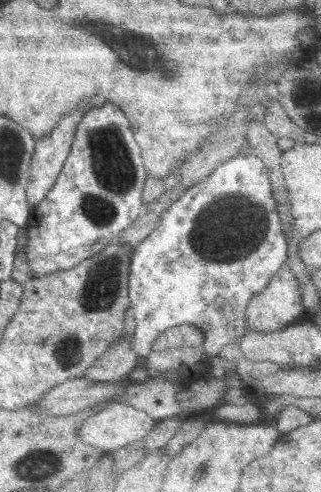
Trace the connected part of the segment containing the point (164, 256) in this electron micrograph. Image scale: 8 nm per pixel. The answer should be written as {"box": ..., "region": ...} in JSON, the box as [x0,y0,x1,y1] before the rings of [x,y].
{"box":[128,155,288,363],"region":[[[248,155],[248,157],[236,157],[236,159],[230,159],[226,163],[222,163],[204,183],[188,189],[186,193],[182,193],[160,217],[160,221],[156,223],[152,234],[140,243],[140,246],[136,247],[134,254],[131,256],[131,269],[128,279],[128,295],[131,302],[131,308],[135,315],[135,333],[132,336],[133,350],[138,354],[139,362],[142,363],[148,357],[148,354],[153,351],[152,346],[159,333],[166,331],[168,328],[176,327],[176,325],[194,325],[198,327],[202,333],[204,333],[204,341],[201,344],[201,348],[204,350],[204,355],[208,358],[214,358],[221,354],[223,347],[226,347],[230,343],[235,343],[240,340],[246,333],[248,333],[248,322],[246,322],[246,311],[250,301],[256,294],[260,295],[268,284],[273,281],[274,275],[279,273],[280,270],[286,266],[288,257],[288,243],[287,236],[282,231],[282,222],[278,212],[276,211],[276,199],[272,197],[272,185],[270,185],[270,179],[268,179],[268,171],[264,167],[264,163],[254,157],[254,155]]]}

